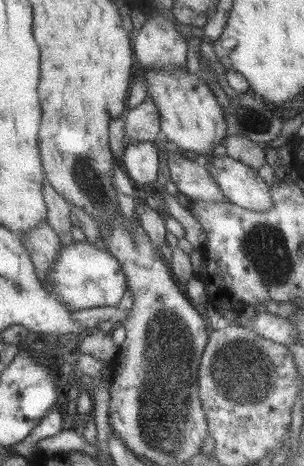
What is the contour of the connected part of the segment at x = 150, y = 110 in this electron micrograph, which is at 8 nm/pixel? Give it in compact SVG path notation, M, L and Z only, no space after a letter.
M148 98L144 103L126 110L125 132L130 140L154 142L161 136L161 115L152 98Z

